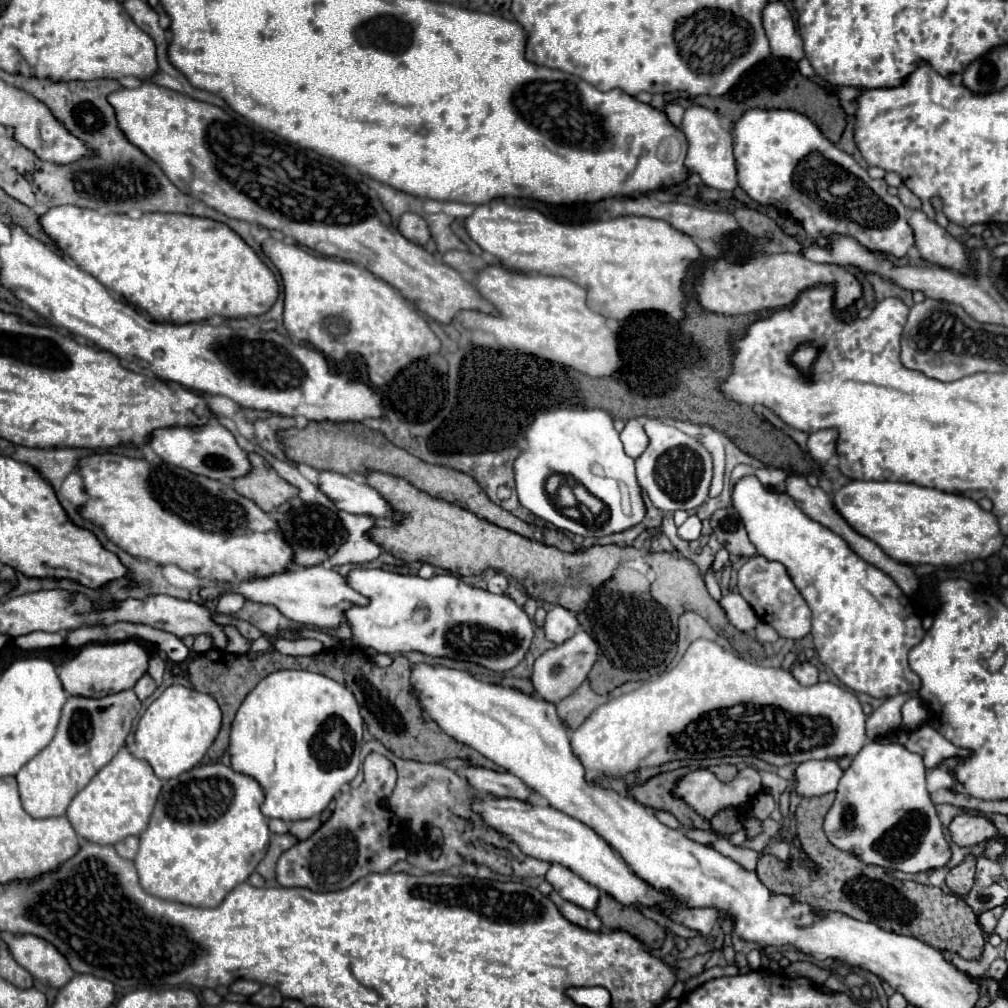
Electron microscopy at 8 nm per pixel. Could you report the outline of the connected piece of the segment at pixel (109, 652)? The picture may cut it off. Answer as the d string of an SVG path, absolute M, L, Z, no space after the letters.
M127 640L109 644L87 644L71 662L59 666L57 672L59 678L63 680L63 688L71 696L107 696L111 692L133 688L135 682L147 672L147 668L149 668L147 650L133 640Z

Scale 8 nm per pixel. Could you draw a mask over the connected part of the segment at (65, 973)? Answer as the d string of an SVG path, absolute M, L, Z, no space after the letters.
M3 932L3 942L7 944L17 964L23 966L41 984L61 988L75 974L71 972L67 960L59 956L59 950L51 948L47 940L39 940L39 936L13 936Z

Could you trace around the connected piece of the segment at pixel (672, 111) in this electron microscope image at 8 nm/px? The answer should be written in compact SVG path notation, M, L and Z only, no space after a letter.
M669 104L667 110L665 110L669 122L675 126L675 128L681 128L681 118L683 118L683 108L677 106L677 104Z

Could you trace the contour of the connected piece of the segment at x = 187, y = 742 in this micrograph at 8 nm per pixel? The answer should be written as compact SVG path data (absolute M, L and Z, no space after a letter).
M167 686L143 712L135 730L135 756L147 760L161 780L171 780L195 768L221 730L221 708L209 694L187 686Z

